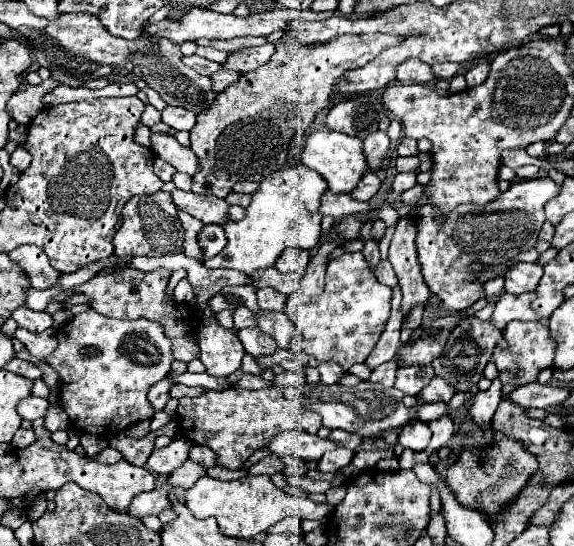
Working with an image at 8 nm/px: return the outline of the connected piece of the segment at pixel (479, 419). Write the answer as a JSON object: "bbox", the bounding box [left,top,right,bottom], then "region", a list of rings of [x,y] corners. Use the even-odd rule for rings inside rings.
{"bbox":[470,379,502,431],"region":[[[498,379],[492,381],[492,387],[488,391],[478,391],[470,405],[470,419],[480,427],[480,431],[490,429],[490,421],[498,409],[498,403],[502,399],[502,383]]]}

